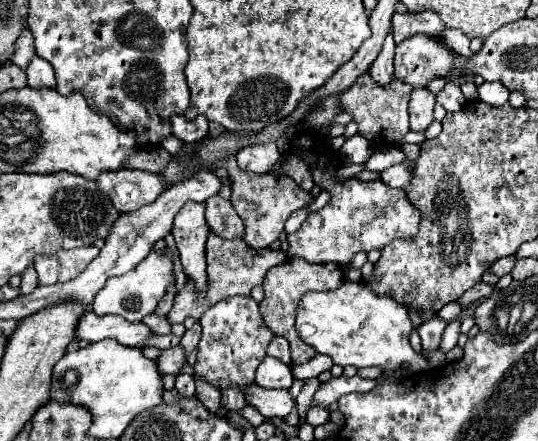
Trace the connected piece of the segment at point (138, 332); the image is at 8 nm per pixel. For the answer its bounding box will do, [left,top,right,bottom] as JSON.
[76,310,148,346]

